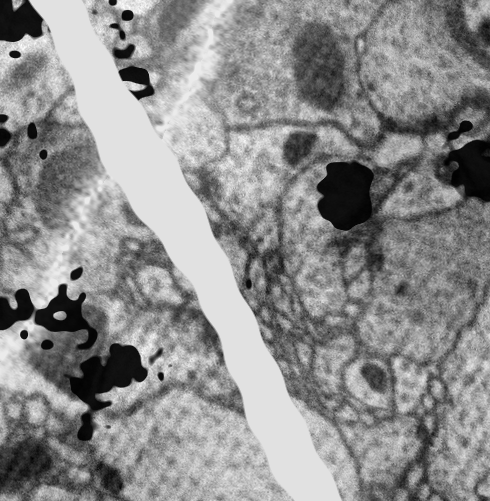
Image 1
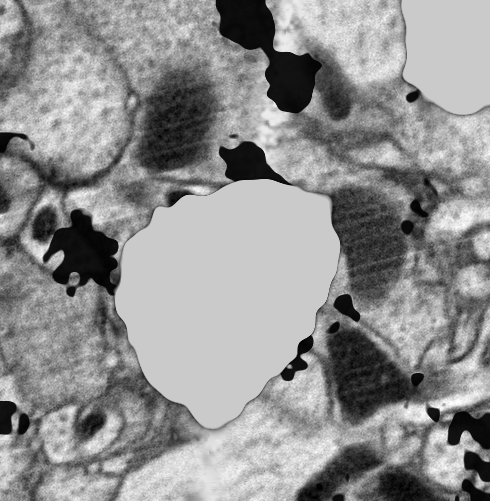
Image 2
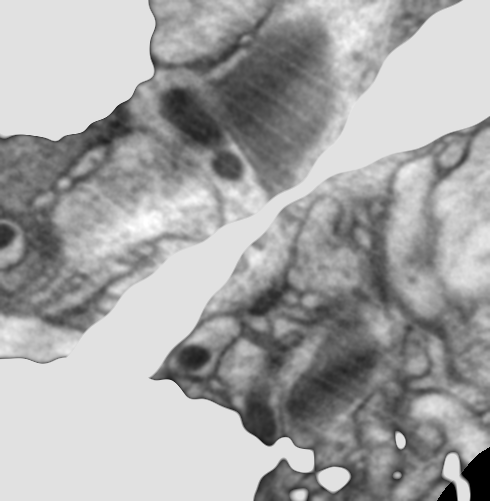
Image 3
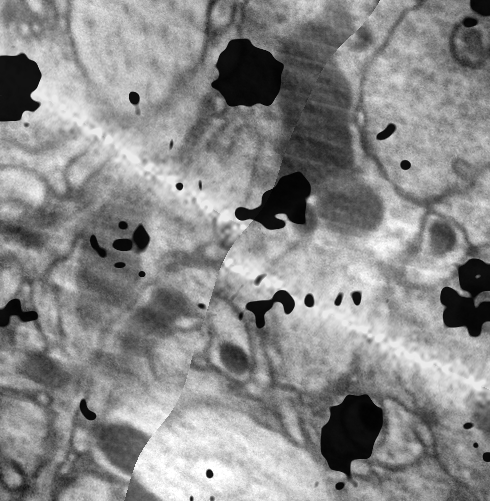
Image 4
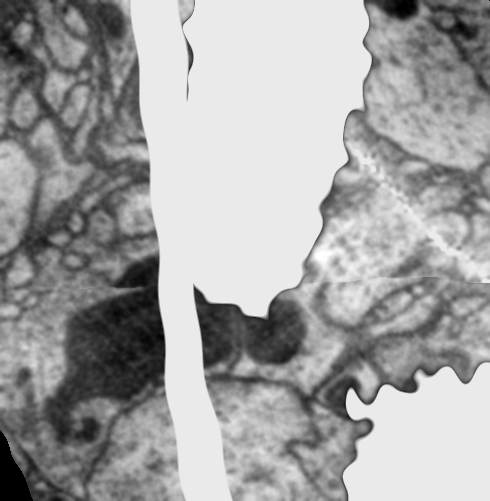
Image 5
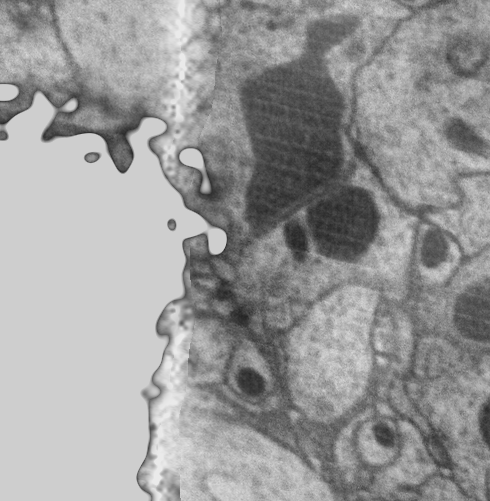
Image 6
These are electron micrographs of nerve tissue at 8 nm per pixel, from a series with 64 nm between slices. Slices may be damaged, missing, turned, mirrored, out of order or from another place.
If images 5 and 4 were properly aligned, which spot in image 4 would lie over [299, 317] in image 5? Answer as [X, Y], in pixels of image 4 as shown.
[353, 240]

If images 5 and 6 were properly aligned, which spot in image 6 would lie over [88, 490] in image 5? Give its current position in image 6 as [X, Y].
[406, 21]

